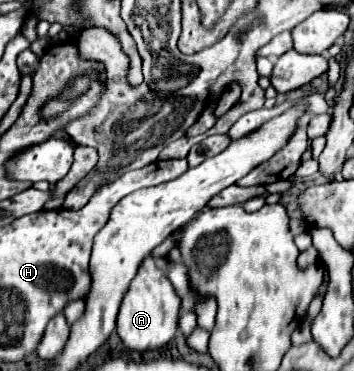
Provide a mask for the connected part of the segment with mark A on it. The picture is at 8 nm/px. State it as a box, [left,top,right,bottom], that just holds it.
[118,256,180,350]

